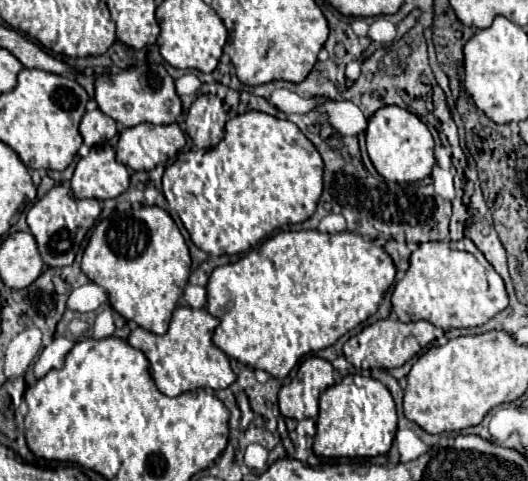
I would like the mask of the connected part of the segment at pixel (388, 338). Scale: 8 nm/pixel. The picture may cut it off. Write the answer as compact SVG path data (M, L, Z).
M386 318L366 326L360 334L351 337L343 346L343 355L354 368L358 369L358 372L366 372L373 368L390 370L408 362L432 342L434 342L434 326L430 322L418 320L404 324L400 320Z

